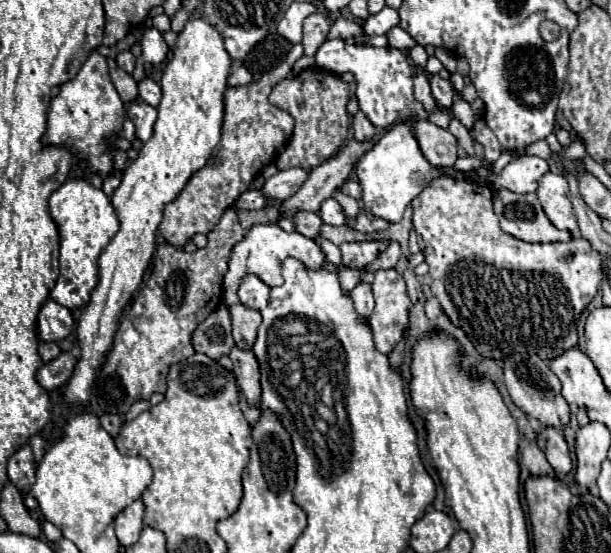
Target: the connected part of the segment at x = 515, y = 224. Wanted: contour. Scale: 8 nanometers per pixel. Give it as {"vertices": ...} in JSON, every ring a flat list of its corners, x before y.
{"vertices":[[497,191,493,197,495,213,501,229,527,243,569,241,571,233,557,229,543,213,535,193,517,195,513,191]]}

